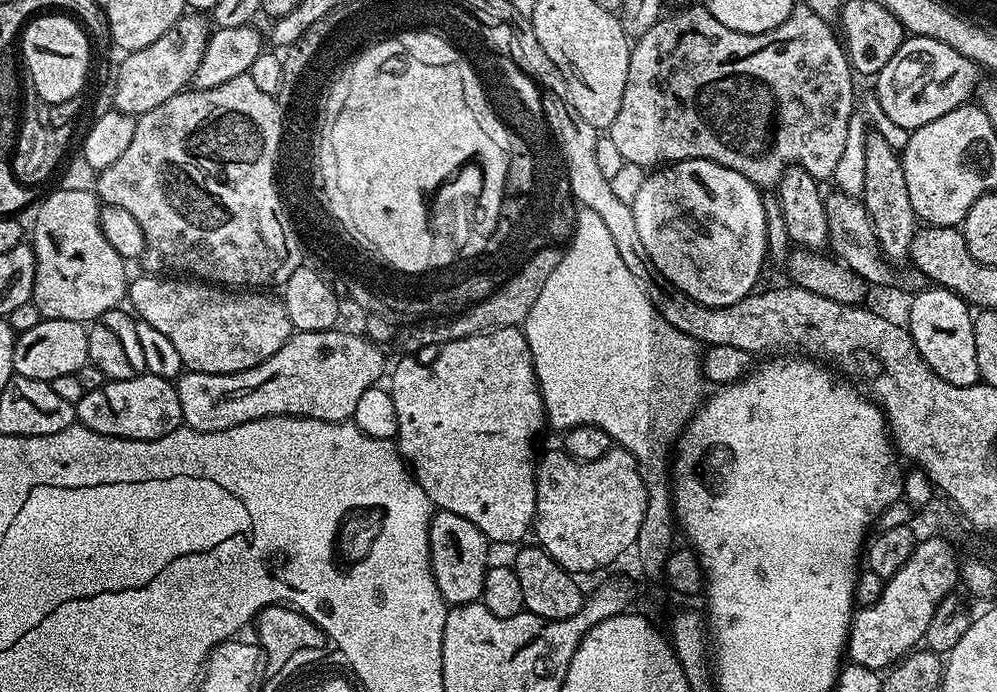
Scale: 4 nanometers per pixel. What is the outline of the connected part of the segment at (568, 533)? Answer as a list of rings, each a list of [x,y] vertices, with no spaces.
[[[616,446],[597,460],[576,460],[563,450],[539,457],[536,470],[535,543],[550,553],[566,571],[573,574],[596,572],[612,564],[624,551],[631,549],[638,538],[648,505],[648,488],[636,459],[625,448]]]

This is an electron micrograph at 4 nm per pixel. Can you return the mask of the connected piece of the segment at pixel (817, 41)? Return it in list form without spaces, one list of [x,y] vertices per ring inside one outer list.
[[[797,3],[792,9],[790,18],[769,32],[762,34],[742,34],[738,30],[730,30],[730,26],[722,26],[710,10],[702,6],[684,8],[673,16],[661,15],[646,34],[635,37],[631,45],[632,53],[626,70],[626,90],[622,90],[622,106],[618,106],[618,115],[606,130],[606,135],[614,142],[614,147],[622,154],[625,164],[633,164],[645,170],[657,166],[667,166],[677,160],[709,160],[718,162],[718,166],[726,166],[730,170],[738,170],[752,184],[761,190],[775,189],[779,185],[782,174],[790,167],[799,166],[807,170],[817,182],[831,181],[844,152],[850,148],[848,127],[852,124],[852,107],[857,107],[856,88],[852,85],[854,71],[845,52],[841,37],[832,33],[833,25],[823,20],[810,7]]]

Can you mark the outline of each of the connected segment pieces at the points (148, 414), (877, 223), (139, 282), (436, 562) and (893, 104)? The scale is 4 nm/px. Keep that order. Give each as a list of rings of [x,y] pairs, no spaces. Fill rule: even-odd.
[[[141,374],[129,380],[108,380],[98,390],[84,393],[76,404],[76,418],[98,434],[127,440],[153,440],[181,427],[182,406],[173,381]]]
[[[873,128],[868,132],[864,138],[864,150],[862,149],[864,182],[860,196],[864,208],[870,214],[881,255],[891,263],[905,263],[909,259],[910,246],[918,230],[918,217],[910,203],[910,194],[907,193],[903,161],[882,134]]]
[[[172,274],[143,275],[129,283],[127,303],[132,303],[131,311],[139,319],[150,322],[150,326],[170,338],[187,371],[245,372],[282,350],[294,331],[290,314],[286,314],[286,306],[279,295],[268,296],[272,294],[264,290],[229,290],[211,282],[177,278]]]
[[[437,511],[428,527],[428,545],[432,559],[432,576],[442,594],[445,605],[471,604],[480,600],[484,575],[490,567],[490,541],[466,518],[458,514]]]
[[[909,35],[898,46],[894,56],[874,76],[874,82],[876,82],[874,95],[886,117],[890,118],[895,125],[909,130],[921,128],[926,126],[926,122],[934,122],[934,118],[942,118],[942,114],[950,114],[950,110],[963,108],[971,101],[968,99],[971,98],[972,91],[974,91],[973,96],[977,91],[976,71],[978,71],[978,65],[975,61],[958,54],[958,50],[950,50],[946,42],[938,42],[934,38],[925,36]]]

